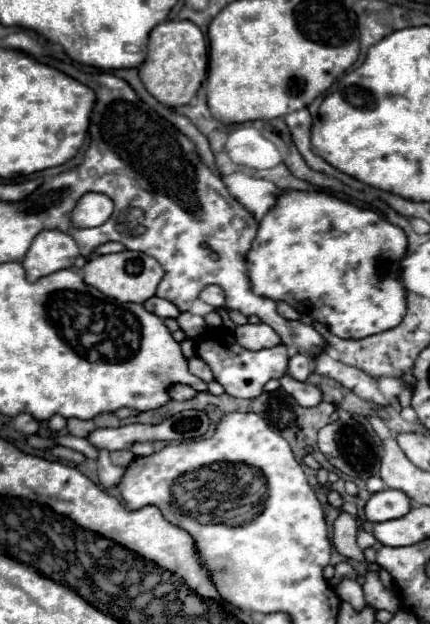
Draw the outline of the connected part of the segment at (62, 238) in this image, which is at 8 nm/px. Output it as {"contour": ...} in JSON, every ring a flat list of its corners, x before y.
{"contour":[[59,229,41,231,33,239,23,259,27,279,37,281,45,275,51,275,53,271,69,269,73,267,77,255,79,255,79,247,69,233,63,233]]}

